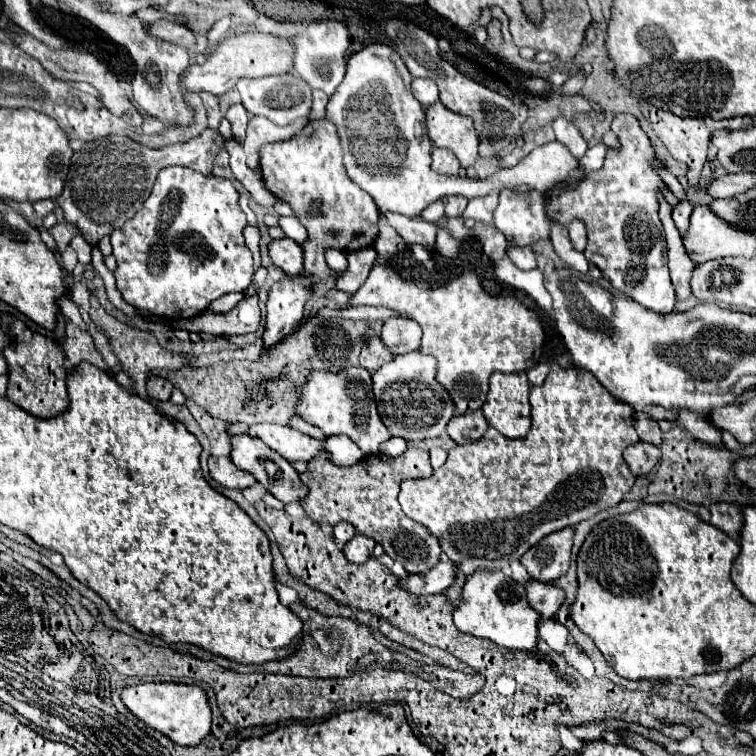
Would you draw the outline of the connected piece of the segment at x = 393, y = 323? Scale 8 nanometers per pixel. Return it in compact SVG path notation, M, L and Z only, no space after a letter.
M387 319L381 339L395 355L409 353L421 345L421 327L413 319Z

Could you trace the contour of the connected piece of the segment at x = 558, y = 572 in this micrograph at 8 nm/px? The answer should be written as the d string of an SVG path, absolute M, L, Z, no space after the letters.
M565 527L561 531L555 531L553 535L547 535L545 539L541 539L541 543L537 543L521 557L521 563L535 579L543 583L565 575L571 561L573 533L573 527Z

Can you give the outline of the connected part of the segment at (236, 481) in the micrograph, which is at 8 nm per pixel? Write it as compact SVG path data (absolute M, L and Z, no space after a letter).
M229 455L209 457L209 473L221 487L227 487L227 489L245 489L245 487L255 485L253 475L233 465Z

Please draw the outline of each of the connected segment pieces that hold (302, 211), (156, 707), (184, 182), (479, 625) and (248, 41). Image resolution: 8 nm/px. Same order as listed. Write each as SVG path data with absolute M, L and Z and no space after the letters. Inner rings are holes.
M329 119L309 121L299 135L293 135L289 141L267 143L259 151L261 159L261 173L267 189L279 197L281 201L289 203L297 219L307 227L309 241L303 243L305 249L305 275L313 279L325 279L331 269L321 265L321 253L325 247L335 247L341 251L357 251L369 247L377 237L377 223L379 211L375 201L359 189L345 173L343 167L343 151L337 137L337 127ZM315 199L323 201L323 215L317 219L307 217L307 205Z
M141 683L125 687L121 691L121 701L139 721L143 721L147 727L155 727L155 731L165 733L177 745L199 745L211 731L211 709L207 705L207 695L197 685Z
M167 167L157 175L153 193L143 203L141 211L111 233L113 255L117 259L117 289L123 299L137 309L149 309L173 321L193 319L203 313L213 299L225 293L245 291L253 281L253 259L243 239L245 227L247 219L239 207L239 191L229 179L201 175L187 167Z
M475 571L463 587L463 595L453 613L453 619L459 631L489 639L499 647L521 651L533 651L537 647L537 623L541 615L529 607L525 585L505 577L501 571Z
M243 33L243 35L233 35L217 45L207 55L207 61L203 65L193 63L181 73L181 89L191 91L191 93L201 93L207 91L211 95L223 95L229 89L235 87L235 83L243 77L267 77L267 75L283 75L291 71L291 61L293 61L293 47L289 39L283 37L273 37L273 35L263 35L263 33Z

